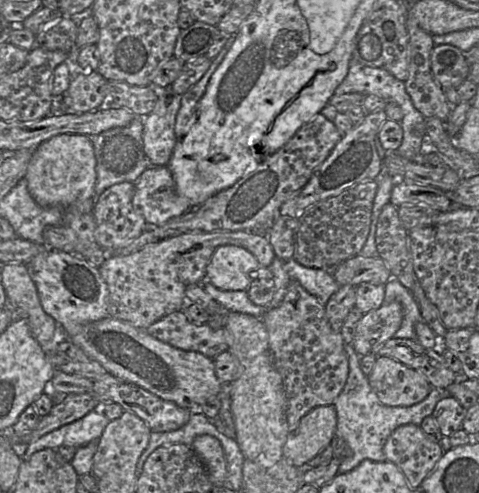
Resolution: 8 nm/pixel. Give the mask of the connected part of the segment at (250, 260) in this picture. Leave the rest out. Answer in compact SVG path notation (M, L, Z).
M225 245L213 253L206 268L206 280L224 291L246 291L260 268L255 256L243 247Z

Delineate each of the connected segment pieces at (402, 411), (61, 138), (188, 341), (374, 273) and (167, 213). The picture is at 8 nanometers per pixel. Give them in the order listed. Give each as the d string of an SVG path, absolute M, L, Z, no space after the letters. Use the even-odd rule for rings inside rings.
M353 345L344 346L348 357L349 375L346 384L336 399L334 407L337 414L335 437L342 438L350 449L350 456L343 459L337 475L343 475L357 468L363 461L387 461L384 445L388 437L399 427L409 424L420 426L423 420L432 416L438 402L445 397L452 397L447 390L433 388L420 403L410 407L389 407L382 405L369 384L369 379L361 370L361 356Z
M61 134L41 143L34 149L24 179L30 195L39 206L92 213L96 158L90 137Z
M185 307L163 317L145 331L176 349L199 352L213 361L232 345L232 336L225 327L212 329L208 324L195 325L188 321Z
M358 255L338 266L333 277L340 286L358 286L362 283L385 286L394 276L380 257L366 258Z
M168 165L150 166L135 182L133 207L146 225L162 226L192 210L188 199L180 196Z

